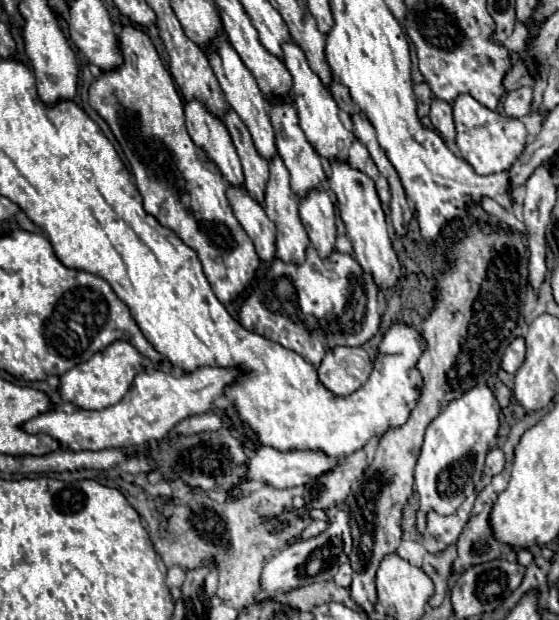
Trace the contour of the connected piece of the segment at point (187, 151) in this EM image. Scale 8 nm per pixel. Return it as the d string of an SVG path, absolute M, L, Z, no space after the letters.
M122 26L118 34L118 48L122 52L122 64L112 70L102 70L102 74L94 78L88 90L88 102L106 120L114 138L122 146L124 156L128 158L132 174L136 178L136 186L142 194L146 212L152 214L162 226L176 232L176 236L198 254L198 260L204 266L204 274L216 298L228 304L248 286L260 264L254 244L232 214L232 208L226 200L226 184L220 168L212 164L204 148L196 146L188 136L184 126L184 104L170 72L162 64L148 34L134 26Z

